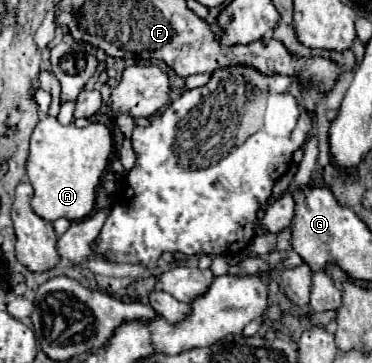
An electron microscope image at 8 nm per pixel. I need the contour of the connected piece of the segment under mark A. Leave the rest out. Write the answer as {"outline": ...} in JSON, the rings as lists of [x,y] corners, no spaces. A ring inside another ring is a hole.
{"outline":[[[42,118],[30,138],[30,156],[26,162],[26,174],[34,186],[32,210],[54,222],[58,218],[80,220],[86,218],[94,208],[96,186],[102,172],[108,168],[112,156],[112,134],[104,124],[90,124],[78,128],[74,124],[62,126],[56,118]]]}

